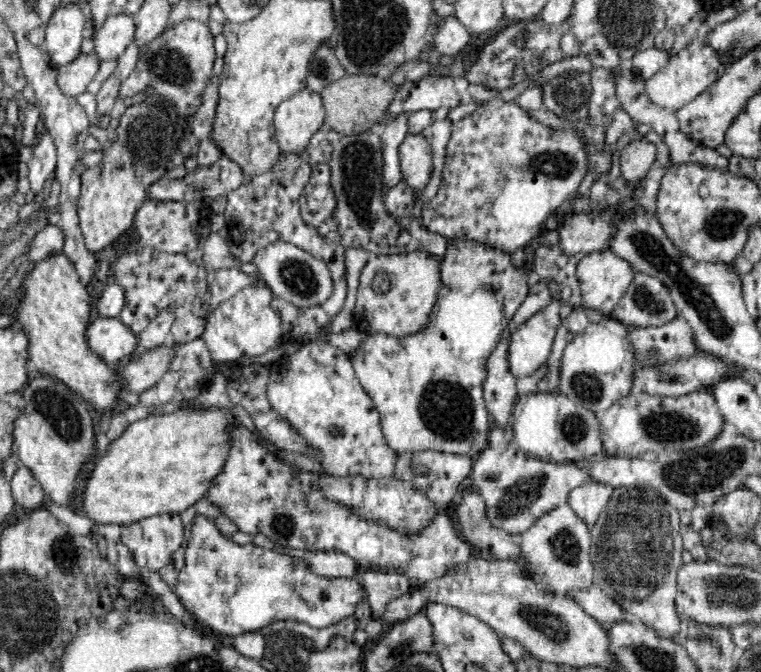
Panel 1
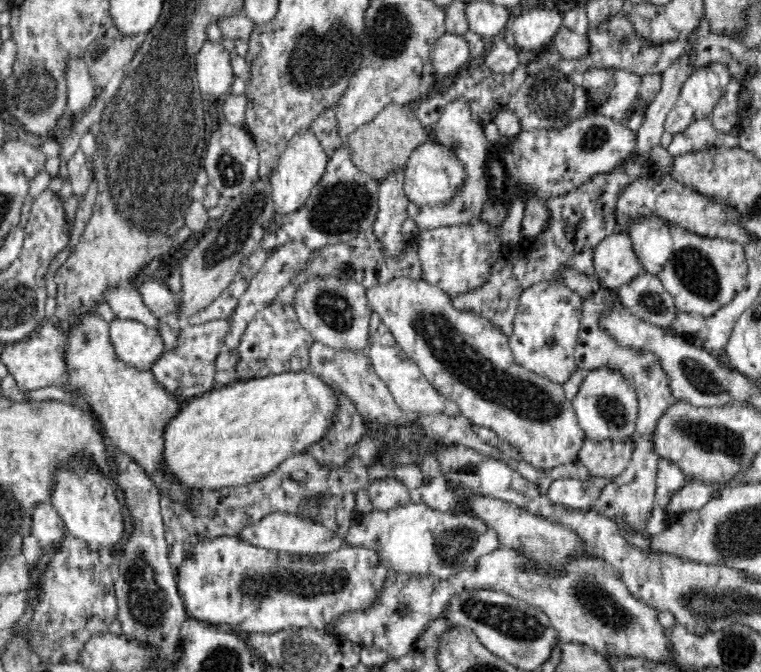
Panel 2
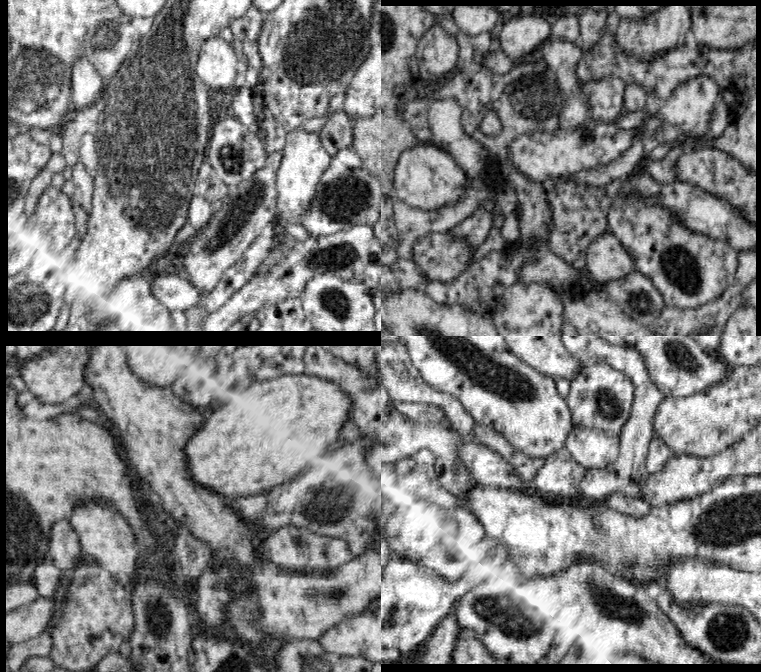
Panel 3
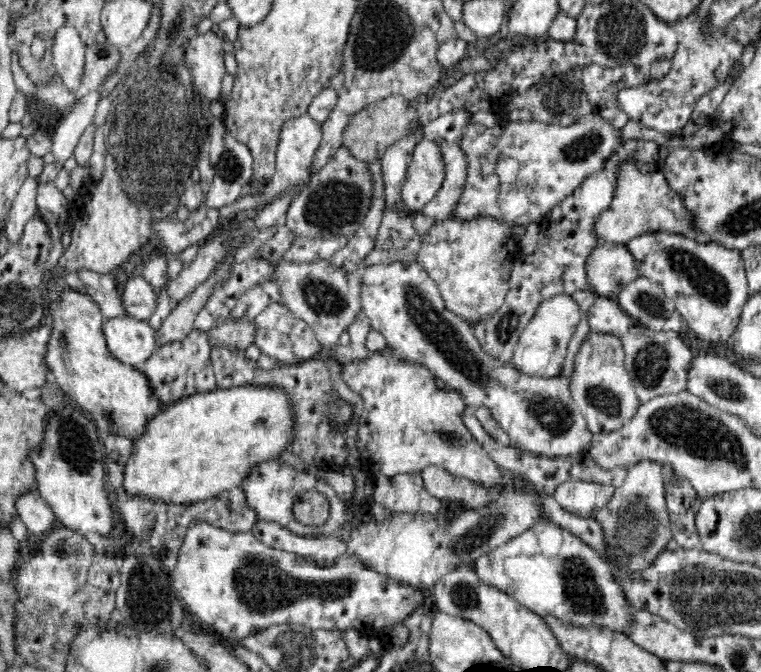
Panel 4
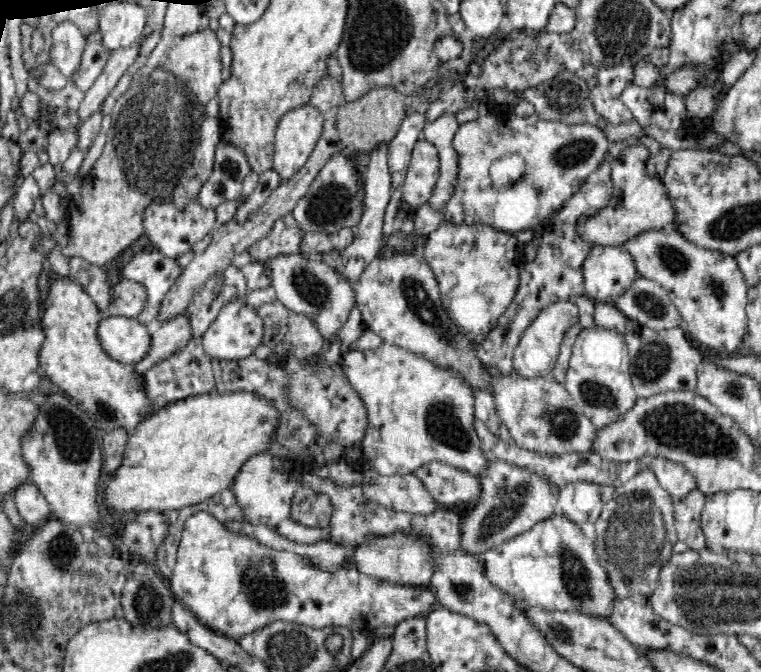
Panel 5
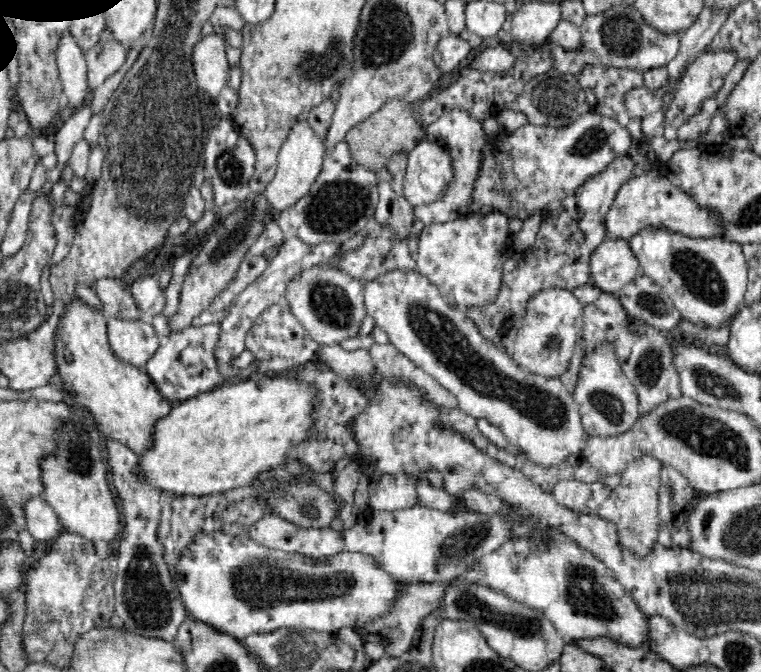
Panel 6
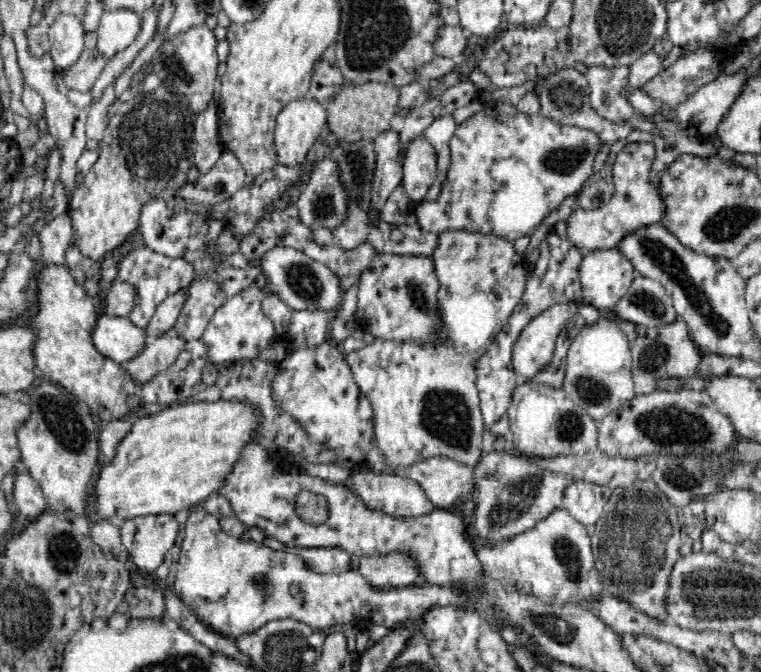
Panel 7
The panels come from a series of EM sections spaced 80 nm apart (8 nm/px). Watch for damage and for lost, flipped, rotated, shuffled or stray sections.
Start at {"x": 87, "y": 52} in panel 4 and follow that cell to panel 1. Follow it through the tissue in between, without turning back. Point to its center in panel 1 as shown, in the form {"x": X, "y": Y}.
{"x": 73, "y": 79}

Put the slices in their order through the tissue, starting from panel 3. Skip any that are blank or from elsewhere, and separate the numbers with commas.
3, 2, 6, 4, 5, 7, 1

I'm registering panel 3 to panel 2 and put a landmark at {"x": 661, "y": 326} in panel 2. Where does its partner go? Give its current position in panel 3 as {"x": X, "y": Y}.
{"x": 649, "y": 327}

